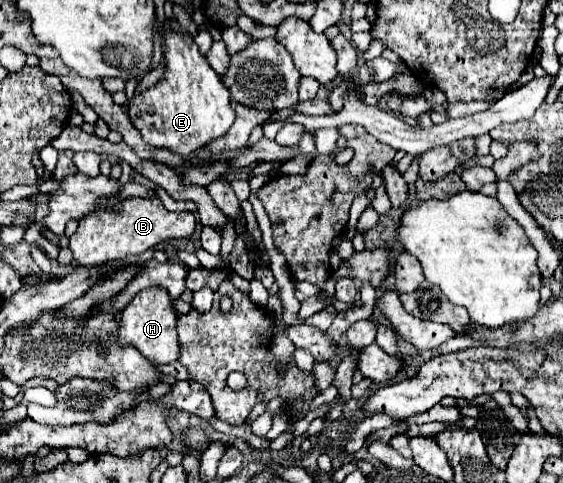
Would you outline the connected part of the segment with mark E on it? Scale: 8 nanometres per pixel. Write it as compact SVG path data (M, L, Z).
M170 18L162 24L162 36L164 76L148 90L134 94L132 100L126 102L126 110L146 142L178 154L190 154L192 150L202 148L208 140L226 134L236 114L230 108L230 92L222 86L220 76L210 70L194 38L190 34L174 32Z

